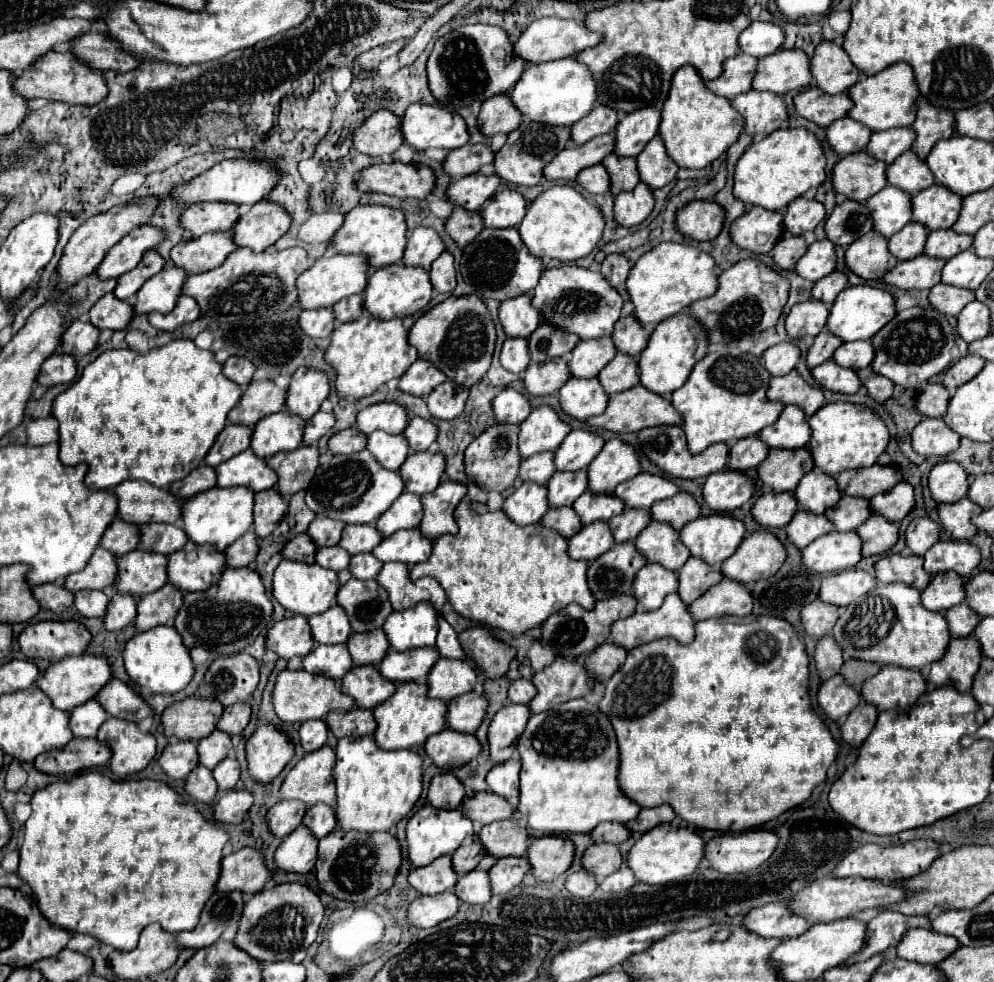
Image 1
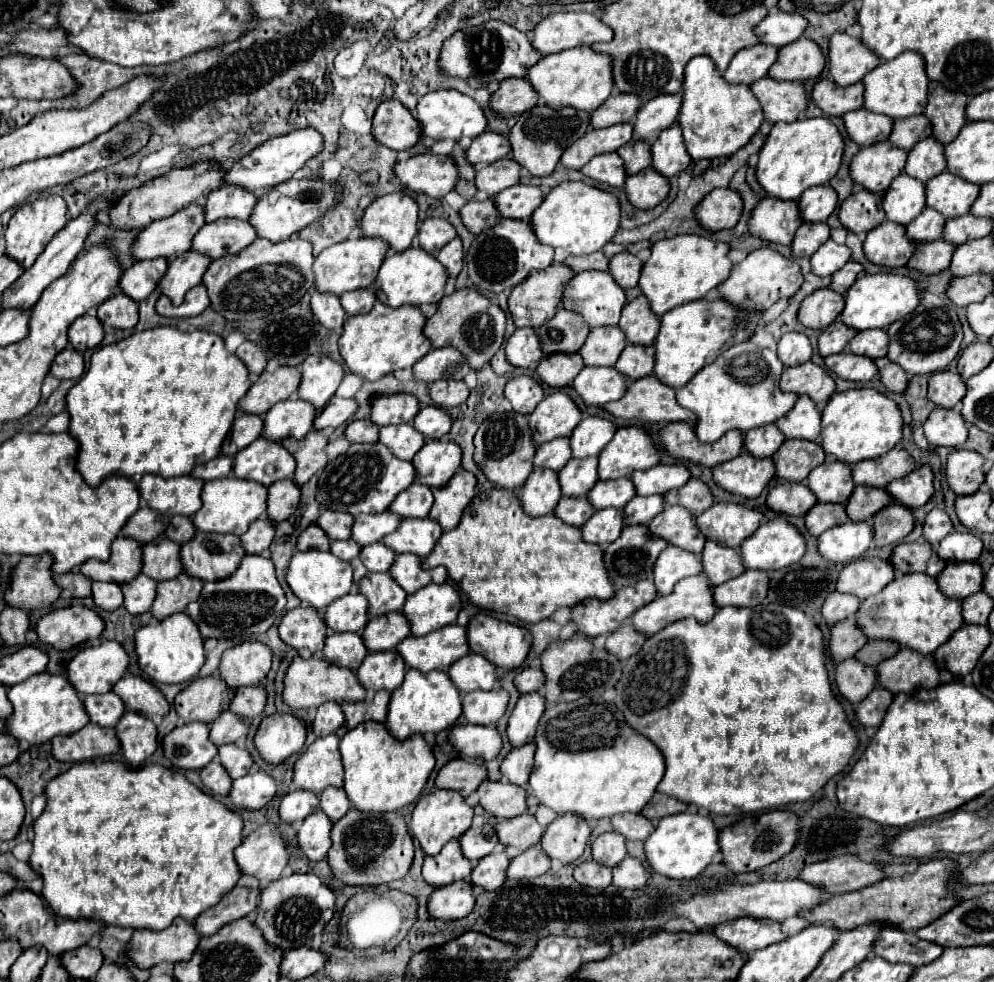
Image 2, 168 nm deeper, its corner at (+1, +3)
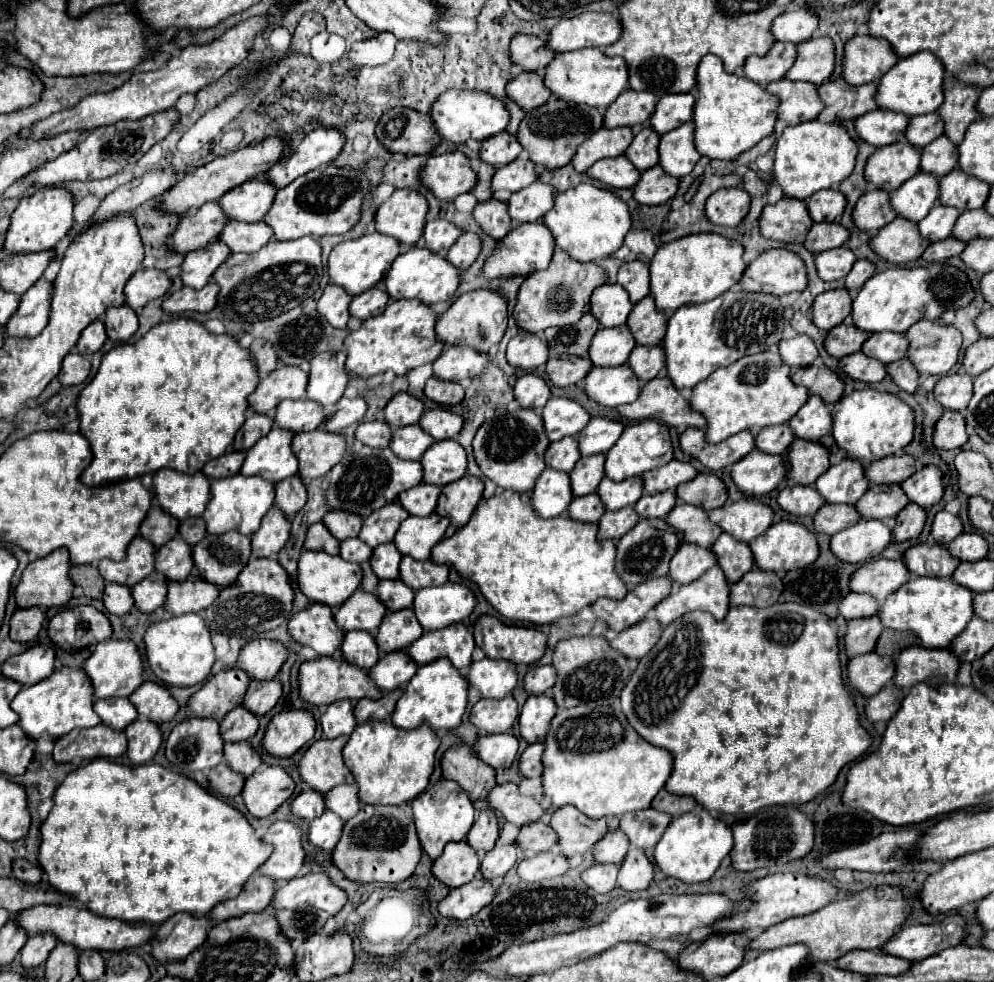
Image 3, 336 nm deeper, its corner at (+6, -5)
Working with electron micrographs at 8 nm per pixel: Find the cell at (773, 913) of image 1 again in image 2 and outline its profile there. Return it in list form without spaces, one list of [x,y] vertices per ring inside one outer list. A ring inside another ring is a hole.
[[[740,917],[740,919],[724,921],[714,927],[714,933],[722,941],[746,953],[762,949],[772,943],[780,943],[788,937],[788,933],[780,929],[780,923],[768,921],[768,919],[754,919],[754,917]]]

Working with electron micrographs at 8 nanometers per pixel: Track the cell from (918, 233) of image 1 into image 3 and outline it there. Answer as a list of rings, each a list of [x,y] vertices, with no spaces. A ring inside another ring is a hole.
[[[935,205],[929,215],[919,221],[919,231],[923,237],[931,239],[931,241],[939,241],[939,239],[947,239],[953,231],[953,225],[959,217],[959,209],[951,209],[945,205]]]

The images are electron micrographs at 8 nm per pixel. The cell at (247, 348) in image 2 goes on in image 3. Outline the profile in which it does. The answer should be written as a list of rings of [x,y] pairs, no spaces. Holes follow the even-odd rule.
[[[255,339],[251,345],[251,353],[255,355],[257,367],[259,367],[259,377],[267,377],[275,367],[277,367],[277,357],[275,357],[275,349],[269,341],[263,339]]]

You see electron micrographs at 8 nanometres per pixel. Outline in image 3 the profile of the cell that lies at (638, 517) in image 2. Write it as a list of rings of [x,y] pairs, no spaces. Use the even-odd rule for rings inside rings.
[[[675,491],[657,493],[657,495],[643,495],[637,501],[635,511],[645,519],[657,519],[657,517],[667,517],[669,511],[675,507],[675,503],[677,503]]]

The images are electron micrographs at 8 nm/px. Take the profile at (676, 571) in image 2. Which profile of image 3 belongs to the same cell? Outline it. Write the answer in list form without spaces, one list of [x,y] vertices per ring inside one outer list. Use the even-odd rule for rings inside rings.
[[[683,543],[679,553],[671,561],[669,575],[677,583],[689,583],[689,581],[699,579],[715,563],[717,563],[715,561],[715,553],[711,553],[709,547]]]

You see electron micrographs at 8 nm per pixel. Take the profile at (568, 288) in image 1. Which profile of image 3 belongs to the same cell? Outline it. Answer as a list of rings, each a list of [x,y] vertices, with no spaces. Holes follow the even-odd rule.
[[[601,285],[591,295],[591,313],[599,319],[603,327],[623,325],[633,309],[629,293],[619,285]]]

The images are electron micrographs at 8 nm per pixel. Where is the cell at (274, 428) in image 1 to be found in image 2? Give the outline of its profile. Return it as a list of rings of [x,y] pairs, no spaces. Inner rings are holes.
[[[286,399],[276,403],[264,417],[262,437],[268,441],[284,441],[288,437],[302,439],[314,421],[316,409],[302,399]]]

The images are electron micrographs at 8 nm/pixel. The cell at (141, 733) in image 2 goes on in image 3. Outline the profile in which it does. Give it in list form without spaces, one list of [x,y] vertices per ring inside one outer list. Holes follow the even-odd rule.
[[[137,719],[135,723],[131,723],[125,729],[125,733],[129,739],[127,755],[129,755],[131,763],[135,763],[135,765],[149,763],[153,759],[153,755],[159,751],[161,741],[163,741],[163,733],[161,733],[159,725],[155,725],[153,721],[147,721],[147,719]]]

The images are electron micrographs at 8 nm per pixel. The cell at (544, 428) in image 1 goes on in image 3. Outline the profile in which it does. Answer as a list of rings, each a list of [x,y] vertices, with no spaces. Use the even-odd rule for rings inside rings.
[[[551,397],[543,409],[545,433],[551,441],[559,441],[567,435],[577,435],[583,431],[589,419],[591,417],[587,417],[587,411],[579,403],[563,397]]]

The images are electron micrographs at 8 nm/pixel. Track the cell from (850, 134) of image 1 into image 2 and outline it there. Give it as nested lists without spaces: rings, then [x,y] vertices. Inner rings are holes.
[[[866,109],[850,111],[844,117],[846,133],[848,137],[858,143],[860,147],[872,145],[878,141],[886,141],[892,129],[892,119],[890,117],[880,117],[876,113],[868,113]]]

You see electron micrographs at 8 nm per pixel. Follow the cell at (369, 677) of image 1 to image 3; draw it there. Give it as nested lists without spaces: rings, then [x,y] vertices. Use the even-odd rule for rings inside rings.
[[[399,649],[395,653],[387,653],[377,661],[377,665],[369,671],[373,681],[383,691],[393,691],[401,685],[405,685],[417,671],[415,661],[407,657],[405,649]]]

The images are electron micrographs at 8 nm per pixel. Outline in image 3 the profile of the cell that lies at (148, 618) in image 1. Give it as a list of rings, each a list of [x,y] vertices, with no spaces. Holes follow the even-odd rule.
[[[191,573],[185,581],[171,581],[165,611],[171,615],[185,615],[207,609],[219,597],[219,587],[203,581],[199,573]]]

